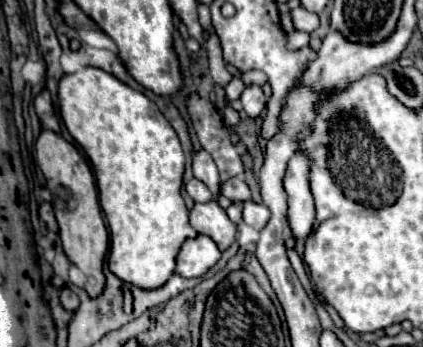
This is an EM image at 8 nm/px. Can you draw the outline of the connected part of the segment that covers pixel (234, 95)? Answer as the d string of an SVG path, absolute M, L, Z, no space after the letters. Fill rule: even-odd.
M233 78L233 80L227 84L227 88L225 88L225 92L227 92L227 98L229 98L229 100L237 100L237 98L241 96L243 88L245 88L243 80L237 80L237 78Z

